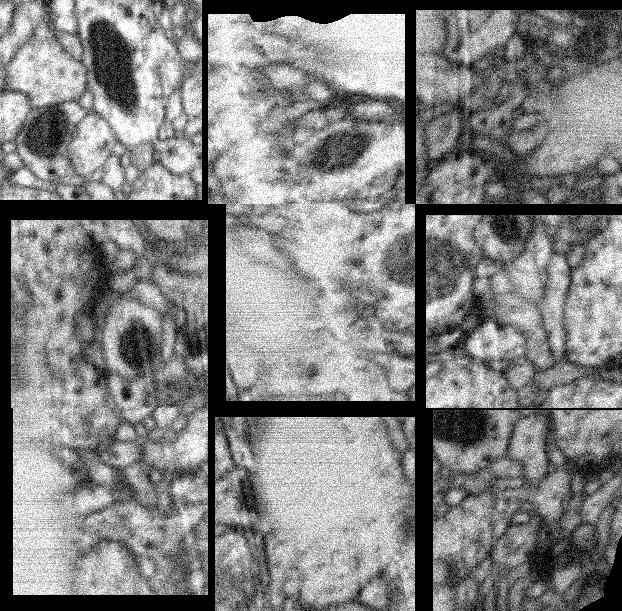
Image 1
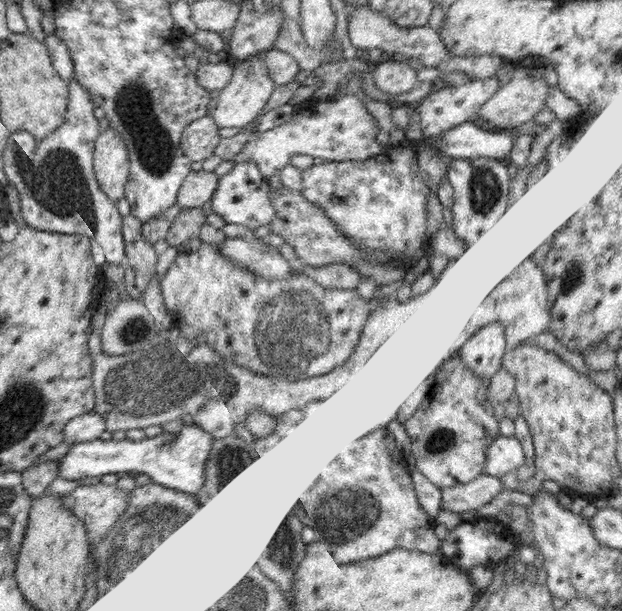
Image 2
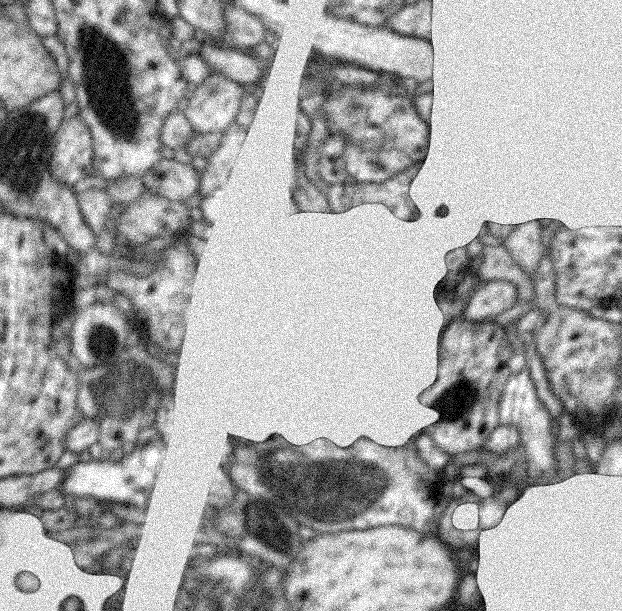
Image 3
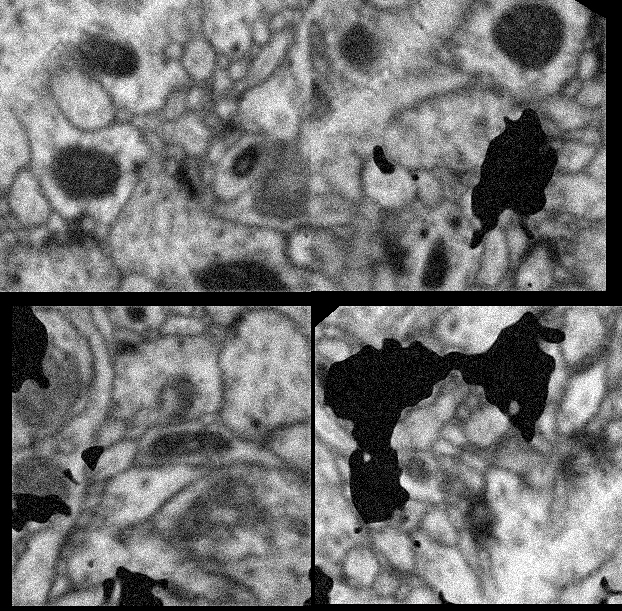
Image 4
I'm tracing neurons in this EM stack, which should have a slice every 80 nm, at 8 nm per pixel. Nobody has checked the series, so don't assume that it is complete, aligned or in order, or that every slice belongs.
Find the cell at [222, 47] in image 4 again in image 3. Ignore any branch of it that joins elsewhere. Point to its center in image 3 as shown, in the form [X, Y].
[218, 191]

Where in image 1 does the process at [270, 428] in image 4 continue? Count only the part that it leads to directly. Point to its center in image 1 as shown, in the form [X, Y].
[316, 556]

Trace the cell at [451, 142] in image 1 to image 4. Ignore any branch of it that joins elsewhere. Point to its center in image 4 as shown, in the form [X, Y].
[489, 422]

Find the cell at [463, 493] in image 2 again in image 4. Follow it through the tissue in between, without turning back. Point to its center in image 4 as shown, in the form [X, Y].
[494, 264]

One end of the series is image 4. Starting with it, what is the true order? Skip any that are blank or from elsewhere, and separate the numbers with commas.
4, 2, 3, 1

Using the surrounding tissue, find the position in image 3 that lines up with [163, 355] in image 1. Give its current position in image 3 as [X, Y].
[123, 349]

